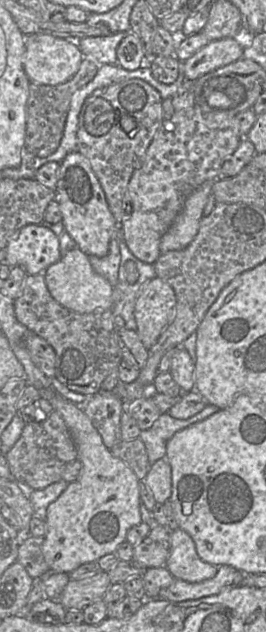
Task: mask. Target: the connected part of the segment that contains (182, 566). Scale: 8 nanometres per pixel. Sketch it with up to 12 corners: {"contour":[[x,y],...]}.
{"contour":[[172,531],[165,567],[186,582],[213,578],[217,566],[203,561],[191,536]]}

